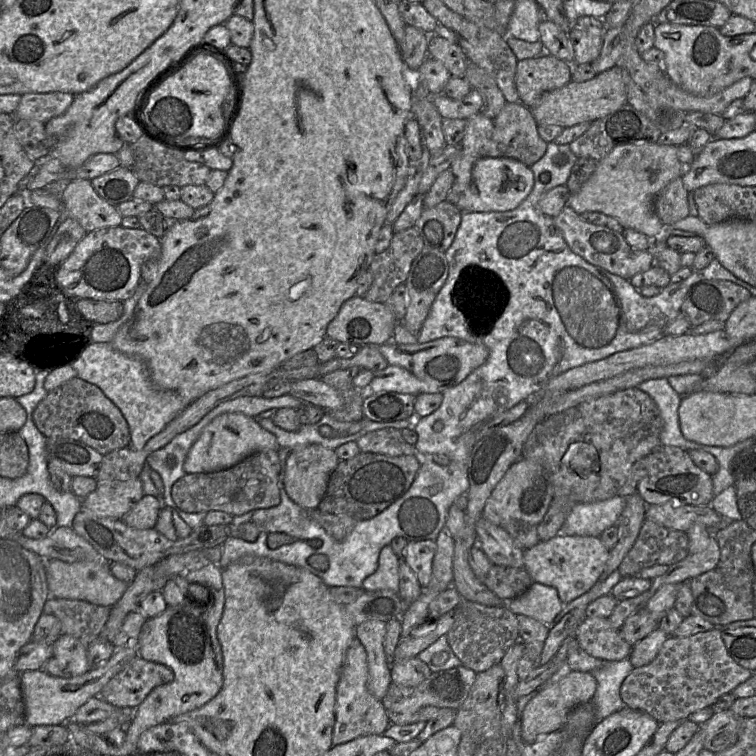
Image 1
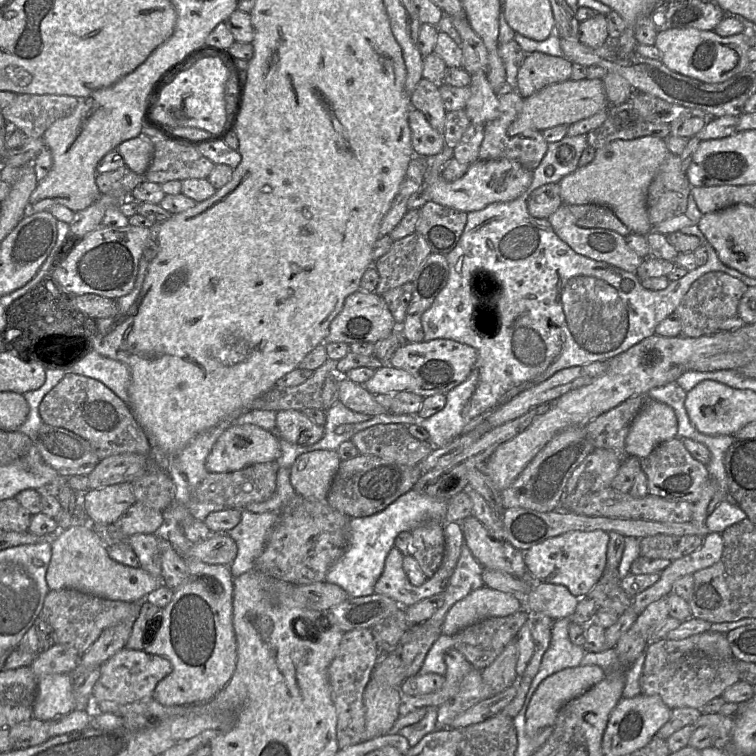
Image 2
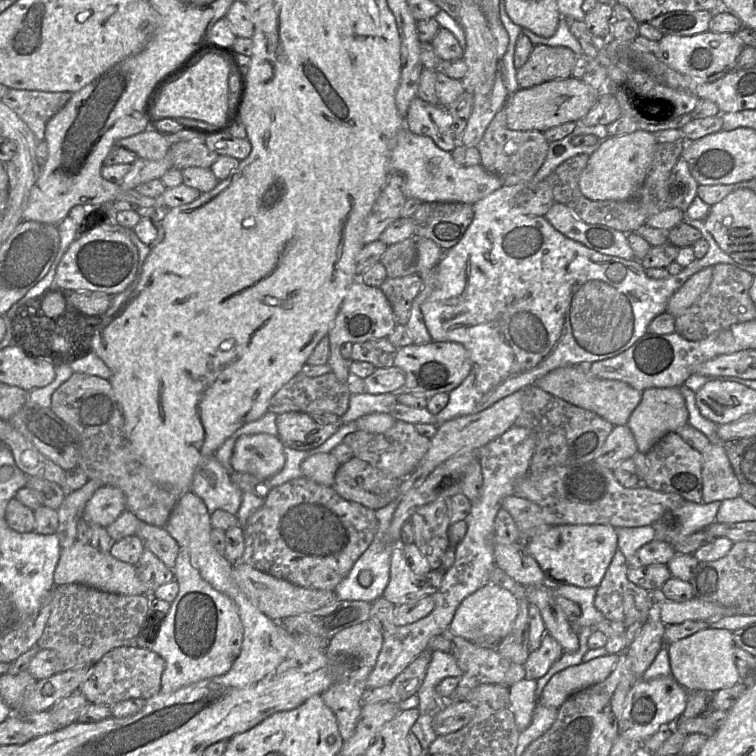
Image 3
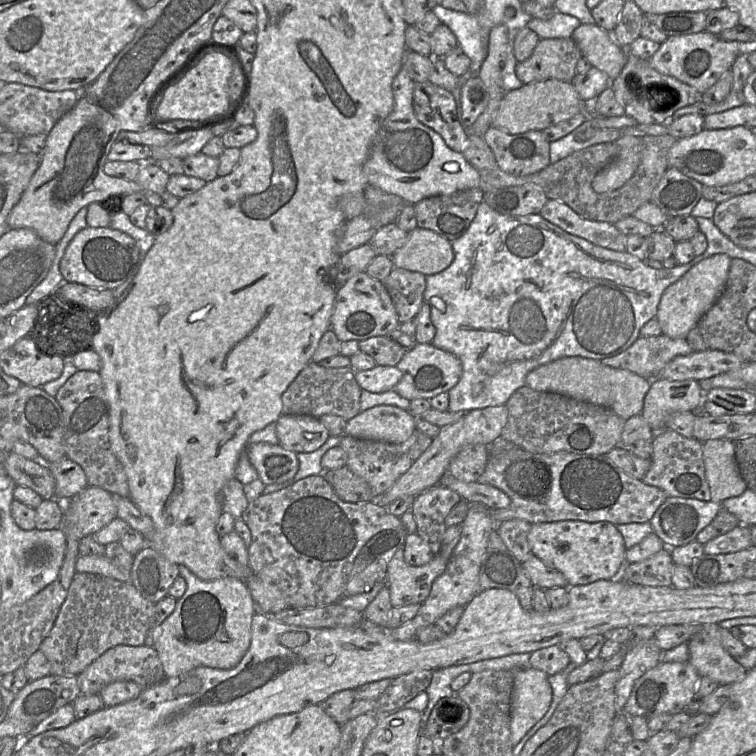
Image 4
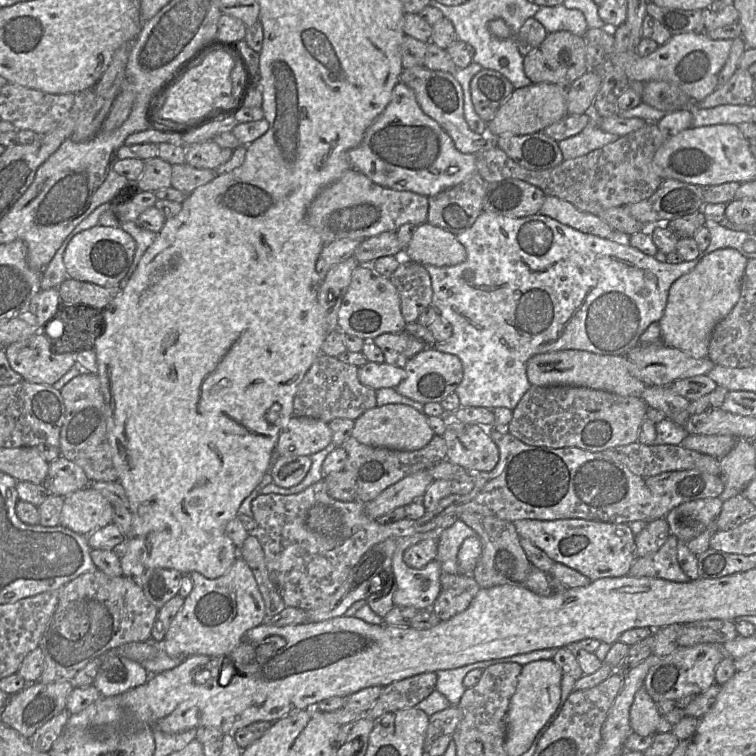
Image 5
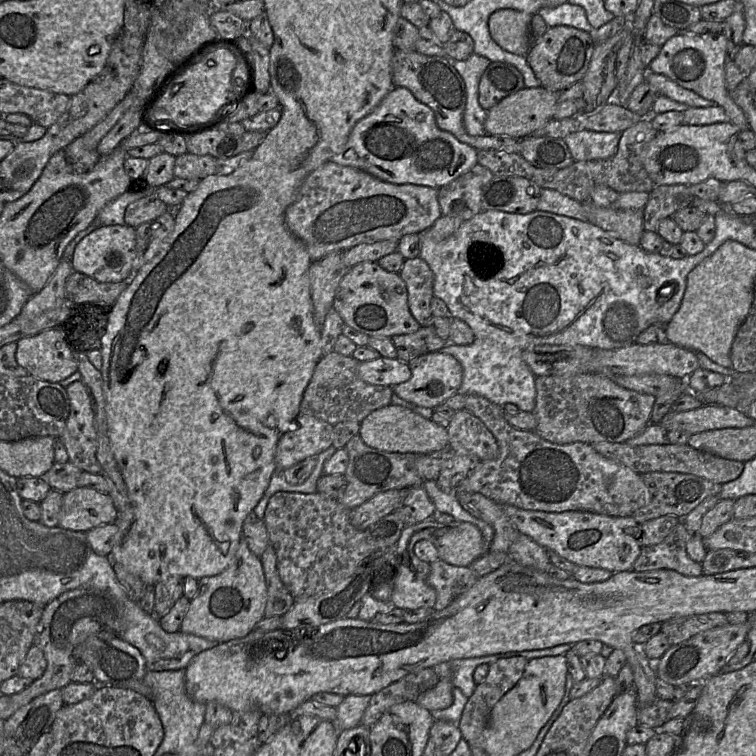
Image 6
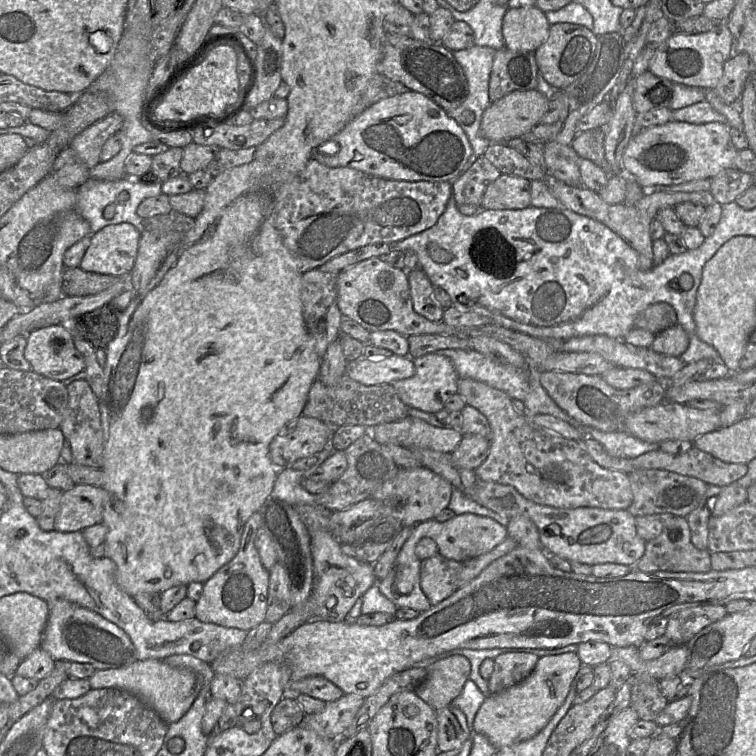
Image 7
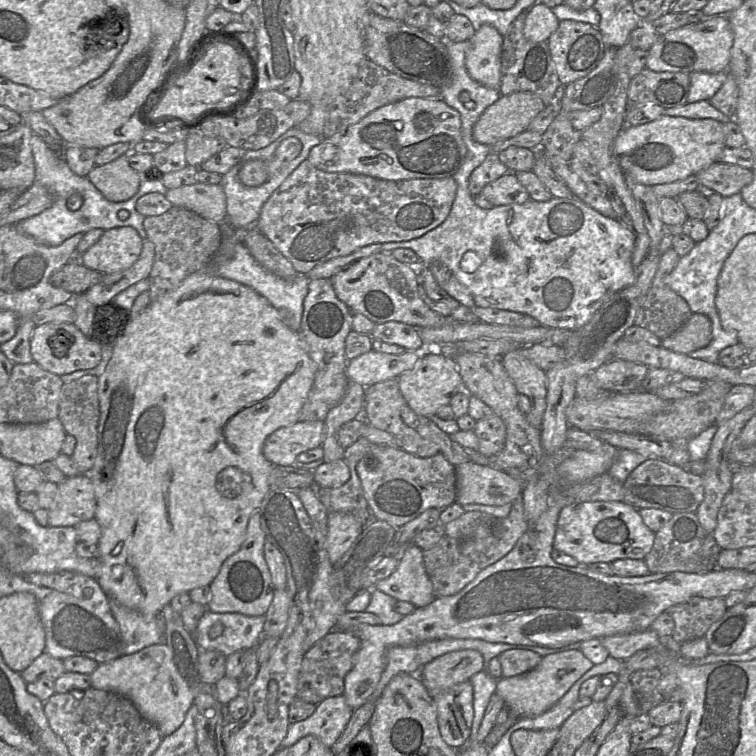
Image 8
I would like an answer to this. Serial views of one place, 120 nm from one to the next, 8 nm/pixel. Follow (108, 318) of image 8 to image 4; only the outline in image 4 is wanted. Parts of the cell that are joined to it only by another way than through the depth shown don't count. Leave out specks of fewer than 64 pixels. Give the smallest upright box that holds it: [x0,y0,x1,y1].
[29,292,104,358]

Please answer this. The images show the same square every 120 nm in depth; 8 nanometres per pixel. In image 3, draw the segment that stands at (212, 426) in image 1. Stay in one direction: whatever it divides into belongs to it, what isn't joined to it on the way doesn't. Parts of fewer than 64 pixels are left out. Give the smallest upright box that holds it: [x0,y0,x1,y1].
[231,433,285,482]

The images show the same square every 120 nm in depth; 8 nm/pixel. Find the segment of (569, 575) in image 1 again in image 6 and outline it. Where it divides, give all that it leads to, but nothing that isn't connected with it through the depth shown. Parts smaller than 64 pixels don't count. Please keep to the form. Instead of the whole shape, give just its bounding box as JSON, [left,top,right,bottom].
[502,504,641,573]

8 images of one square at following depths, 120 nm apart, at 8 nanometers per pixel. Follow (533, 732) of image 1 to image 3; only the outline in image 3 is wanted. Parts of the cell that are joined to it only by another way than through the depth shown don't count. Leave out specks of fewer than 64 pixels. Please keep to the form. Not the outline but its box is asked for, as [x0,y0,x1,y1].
[538,655,618,709]

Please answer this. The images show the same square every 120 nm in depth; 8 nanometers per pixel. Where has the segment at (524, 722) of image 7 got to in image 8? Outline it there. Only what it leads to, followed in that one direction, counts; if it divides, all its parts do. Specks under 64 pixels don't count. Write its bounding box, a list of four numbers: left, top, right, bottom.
[495,650,594,717]

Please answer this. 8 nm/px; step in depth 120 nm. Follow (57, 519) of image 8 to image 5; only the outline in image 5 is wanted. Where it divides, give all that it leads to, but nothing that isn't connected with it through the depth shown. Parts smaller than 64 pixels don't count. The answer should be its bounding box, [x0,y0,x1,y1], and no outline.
[60,485,114,536]

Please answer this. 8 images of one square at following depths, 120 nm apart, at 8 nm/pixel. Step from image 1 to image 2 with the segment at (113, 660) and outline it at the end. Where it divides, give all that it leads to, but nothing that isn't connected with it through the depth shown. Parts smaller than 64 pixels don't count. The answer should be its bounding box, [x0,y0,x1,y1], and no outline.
[33,674,76,721]

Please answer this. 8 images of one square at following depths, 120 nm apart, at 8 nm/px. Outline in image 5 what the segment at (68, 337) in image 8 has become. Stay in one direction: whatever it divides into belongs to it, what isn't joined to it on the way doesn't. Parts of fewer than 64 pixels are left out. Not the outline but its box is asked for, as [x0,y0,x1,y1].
[5,331,76,385]

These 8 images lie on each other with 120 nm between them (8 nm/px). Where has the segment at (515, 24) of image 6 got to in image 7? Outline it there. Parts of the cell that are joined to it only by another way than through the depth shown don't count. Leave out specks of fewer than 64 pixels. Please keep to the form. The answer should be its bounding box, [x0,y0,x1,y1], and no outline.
[502,8,550,52]

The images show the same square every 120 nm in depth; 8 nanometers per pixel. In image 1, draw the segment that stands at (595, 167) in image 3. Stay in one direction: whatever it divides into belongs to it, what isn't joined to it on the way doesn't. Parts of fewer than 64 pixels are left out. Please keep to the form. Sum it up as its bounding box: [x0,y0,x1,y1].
[567,142,684,237]

